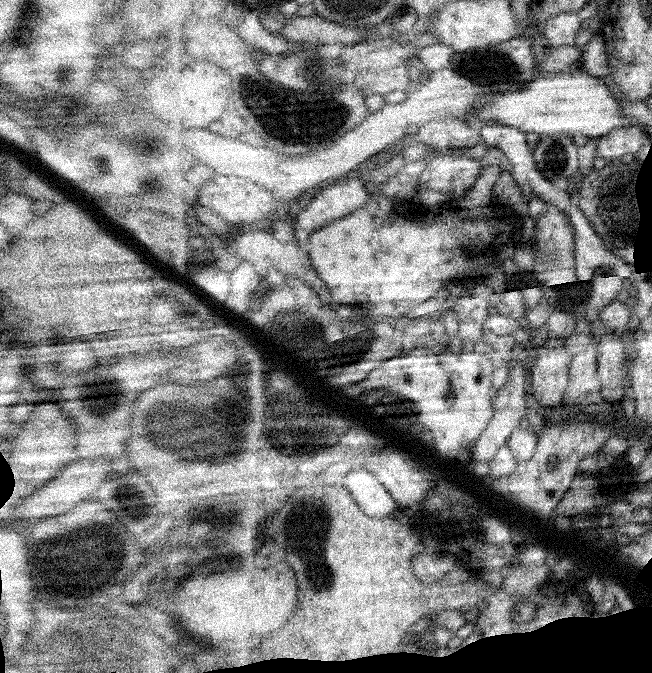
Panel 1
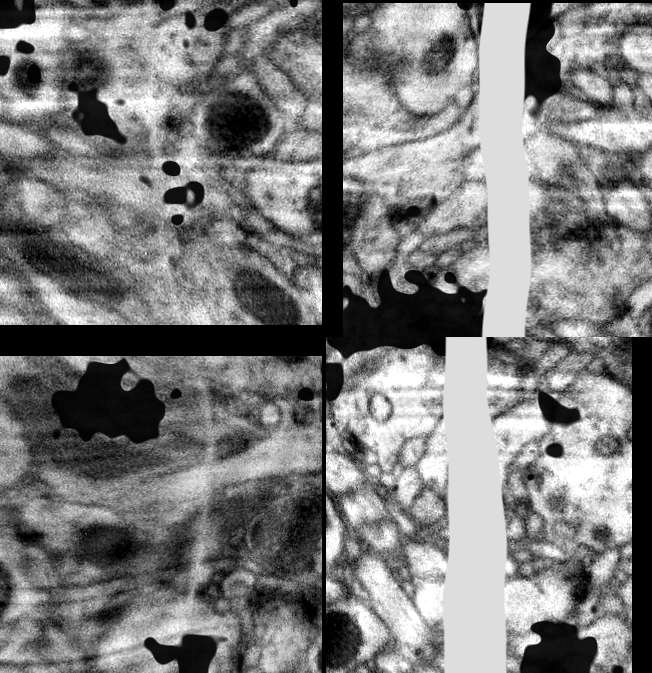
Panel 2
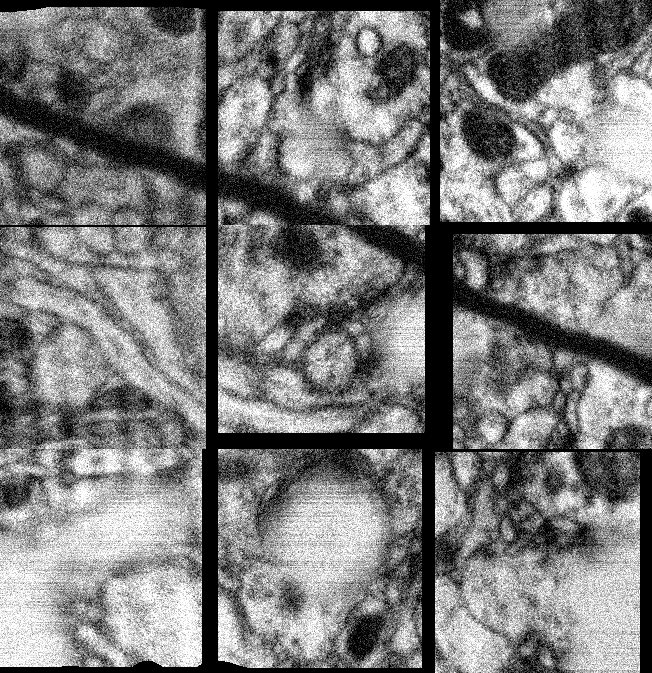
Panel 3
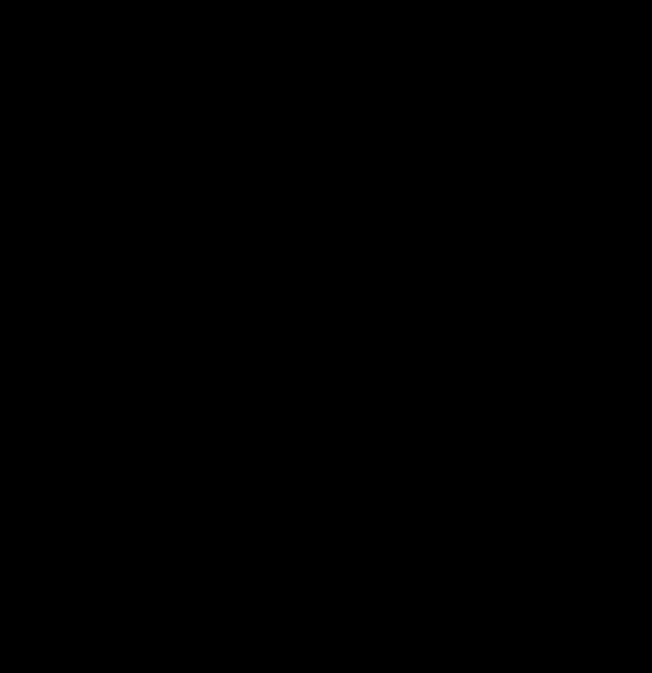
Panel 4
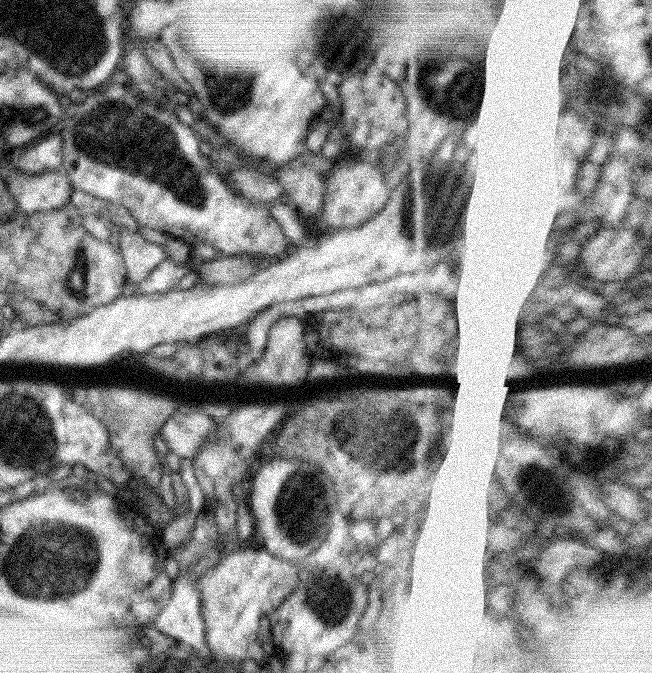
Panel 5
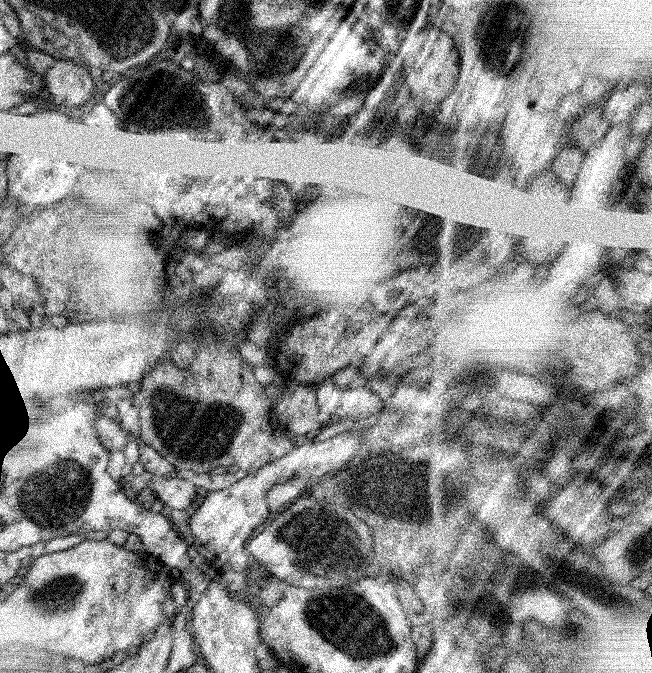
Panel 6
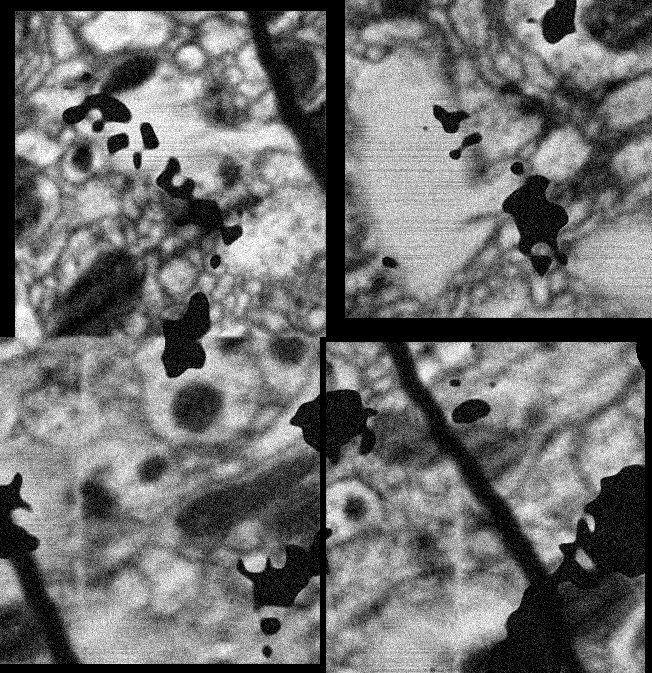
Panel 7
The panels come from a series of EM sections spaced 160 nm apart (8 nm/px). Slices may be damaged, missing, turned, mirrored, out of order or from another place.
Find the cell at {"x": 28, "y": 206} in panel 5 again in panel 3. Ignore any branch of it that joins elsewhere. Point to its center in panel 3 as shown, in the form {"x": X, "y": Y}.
{"x": 589, "y": 200}

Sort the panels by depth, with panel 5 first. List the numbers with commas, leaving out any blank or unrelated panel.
5, 6, 3, 2, 7, 1

